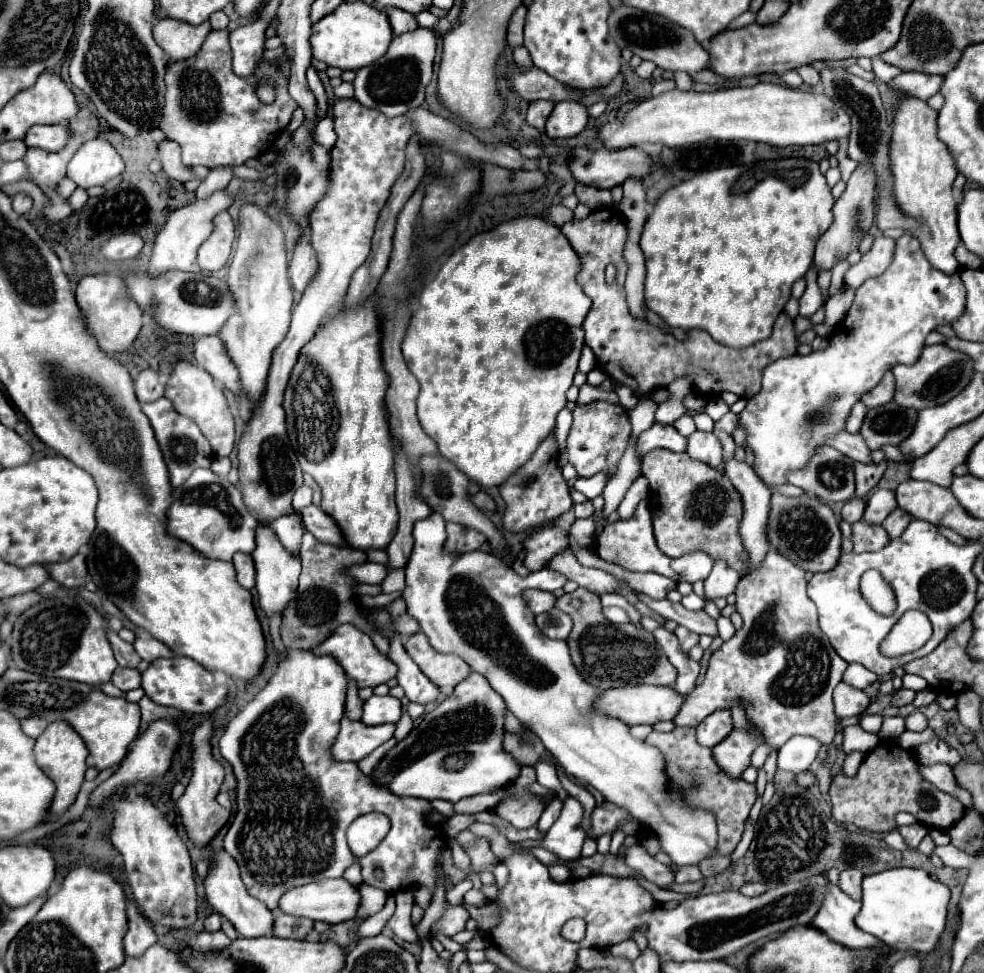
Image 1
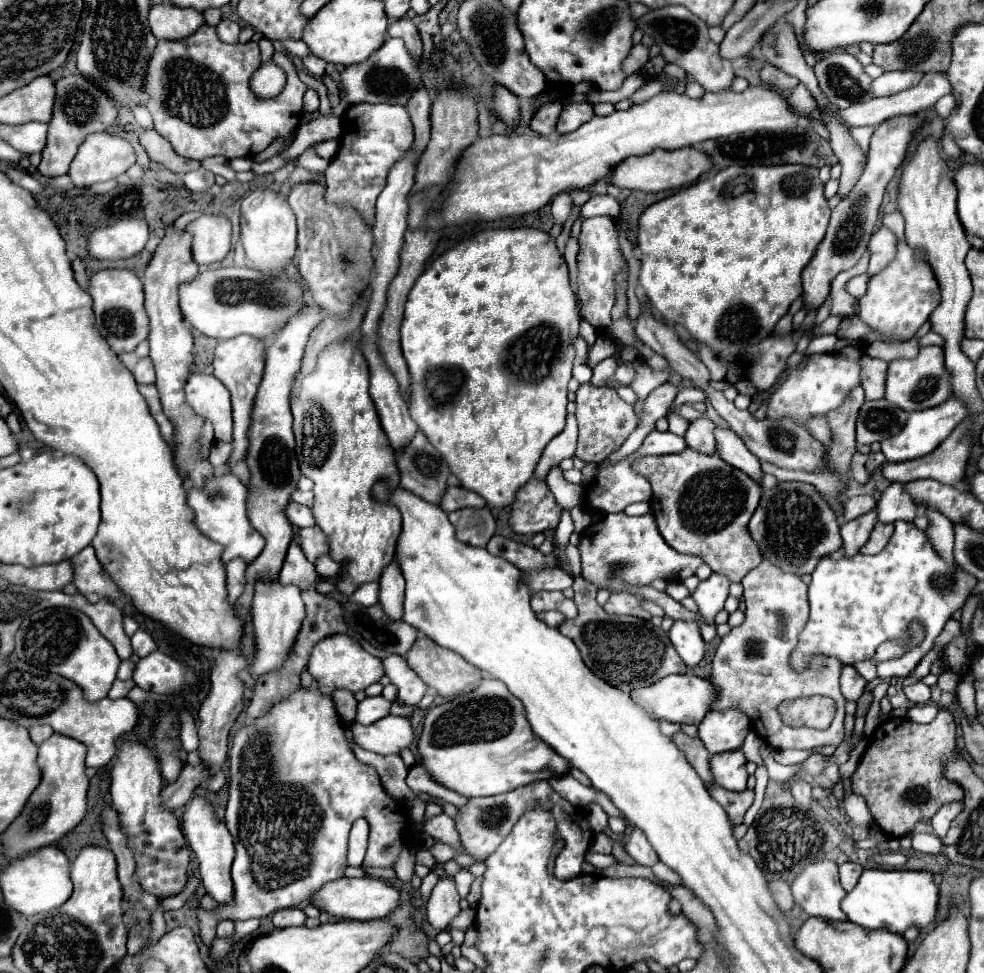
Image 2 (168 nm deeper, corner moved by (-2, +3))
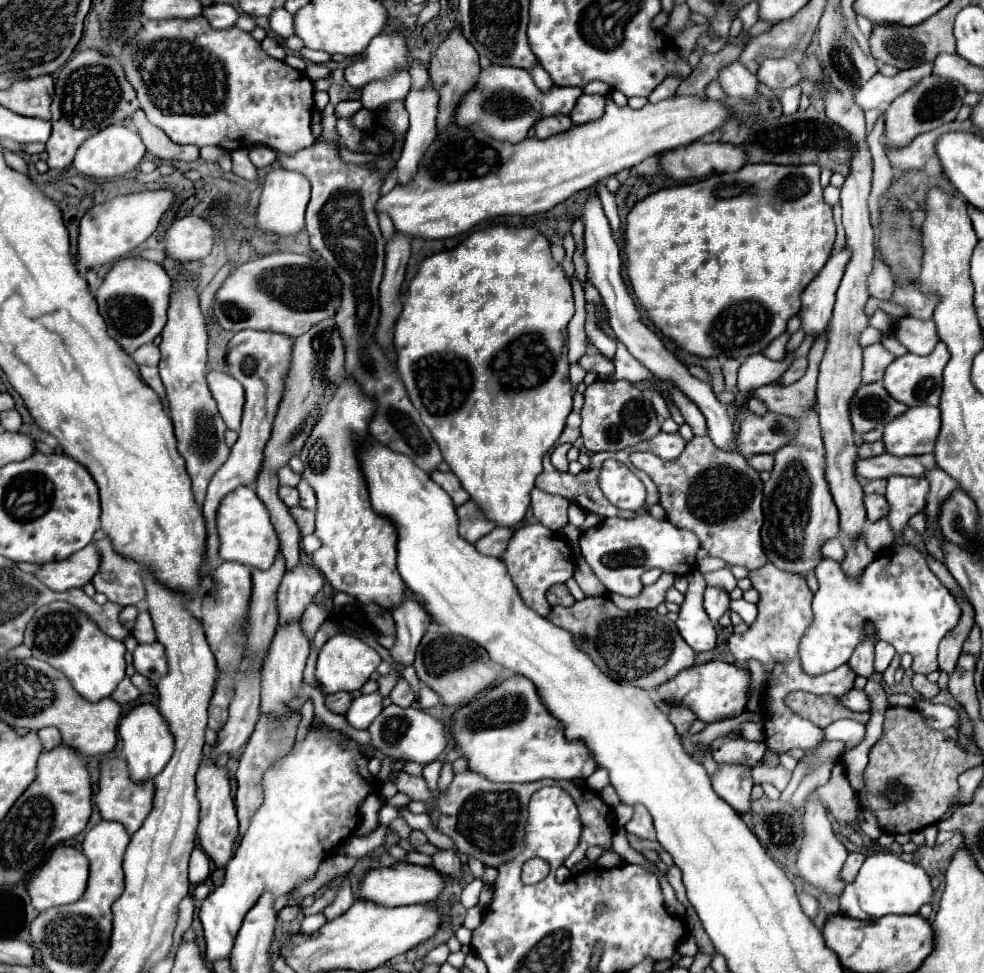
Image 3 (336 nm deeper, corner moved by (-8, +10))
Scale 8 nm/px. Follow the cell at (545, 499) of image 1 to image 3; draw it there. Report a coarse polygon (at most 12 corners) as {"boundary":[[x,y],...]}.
{"boundary":[[541,489],[531,493],[531,509],[551,531],[563,529],[569,503]]}

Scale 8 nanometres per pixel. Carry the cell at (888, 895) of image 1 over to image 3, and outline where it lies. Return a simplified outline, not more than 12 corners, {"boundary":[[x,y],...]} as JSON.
{"boundary":[[893,853],[865,859],[839,895],[841,913],[871,921],[931,903],[923,867]]}

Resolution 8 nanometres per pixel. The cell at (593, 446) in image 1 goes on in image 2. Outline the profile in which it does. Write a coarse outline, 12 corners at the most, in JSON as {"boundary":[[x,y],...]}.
{"boundary":[[613,388],[577,390],[575,456],[603,462],[637,428]]}

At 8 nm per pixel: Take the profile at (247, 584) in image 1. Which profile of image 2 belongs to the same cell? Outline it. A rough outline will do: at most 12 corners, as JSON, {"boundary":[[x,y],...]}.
{"boundary":[[243,558],[227,564],[227,592],[233,604],[245,590]]}

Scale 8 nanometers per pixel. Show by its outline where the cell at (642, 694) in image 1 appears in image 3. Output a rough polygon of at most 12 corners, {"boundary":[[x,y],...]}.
{"boundary":[[725,661],[679,671],[657,687],[705,723],[745,711],[751,673]]}

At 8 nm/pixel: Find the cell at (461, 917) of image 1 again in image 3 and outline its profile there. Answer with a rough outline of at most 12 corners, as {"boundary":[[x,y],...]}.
{"boundary":[[439,849],[433,855],[435,869],[457,877],[461,861],[453,849]]}

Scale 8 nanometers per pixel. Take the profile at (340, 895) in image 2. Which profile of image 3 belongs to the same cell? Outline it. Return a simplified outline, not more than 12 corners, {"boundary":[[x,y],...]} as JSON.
{"boundary":[[395,863],[369,871],[361,899],[379,905],[435,901],[435,867]]}

